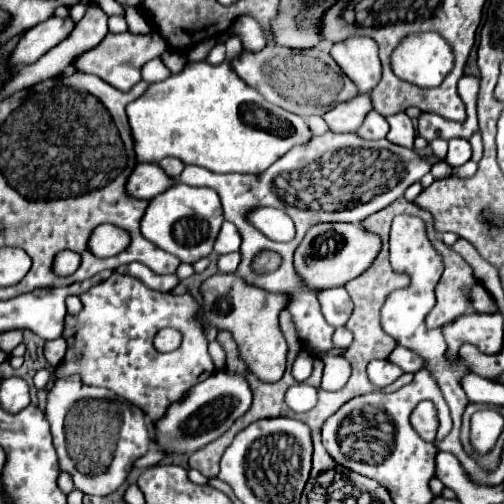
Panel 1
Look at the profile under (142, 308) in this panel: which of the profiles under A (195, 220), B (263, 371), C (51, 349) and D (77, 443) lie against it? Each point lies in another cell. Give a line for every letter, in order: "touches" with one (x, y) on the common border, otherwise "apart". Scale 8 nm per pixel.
A: apart
B: touches (199, 316)
C: touches (65, 352)
D: touches (106, 389)

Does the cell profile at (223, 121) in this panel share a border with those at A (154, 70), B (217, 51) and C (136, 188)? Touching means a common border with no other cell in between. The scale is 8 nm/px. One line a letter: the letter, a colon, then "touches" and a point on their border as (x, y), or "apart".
A: touches (160, 80)
B: touches (224, 58)
C: touches (148, 162)

